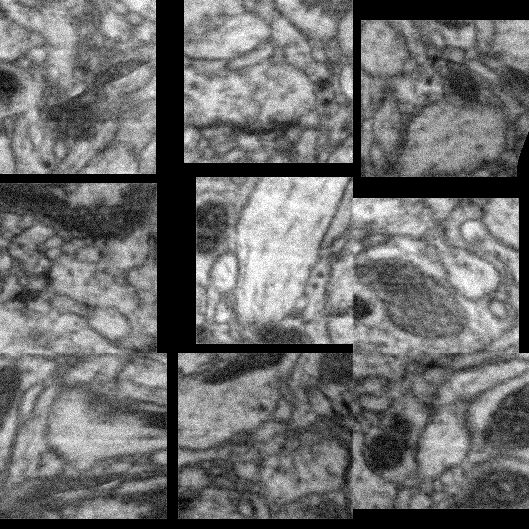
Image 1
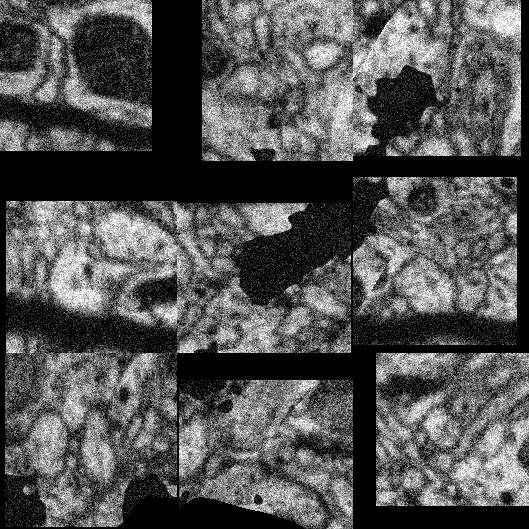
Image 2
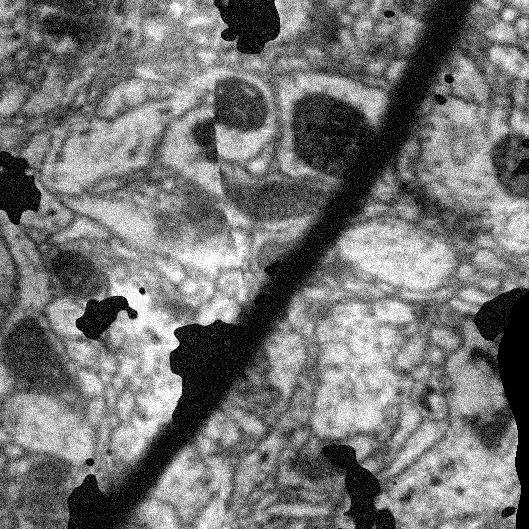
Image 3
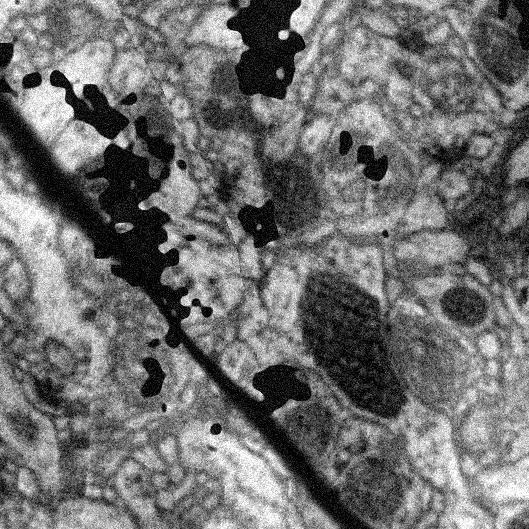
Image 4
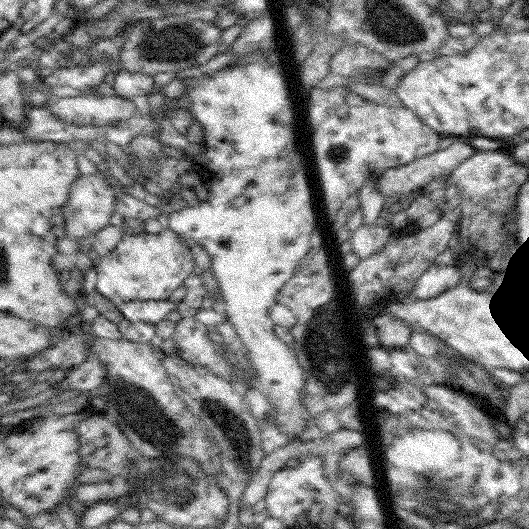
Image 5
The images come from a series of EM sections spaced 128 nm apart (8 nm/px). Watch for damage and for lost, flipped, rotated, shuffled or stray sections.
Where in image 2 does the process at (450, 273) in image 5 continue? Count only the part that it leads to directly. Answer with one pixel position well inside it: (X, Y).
(432, 289)

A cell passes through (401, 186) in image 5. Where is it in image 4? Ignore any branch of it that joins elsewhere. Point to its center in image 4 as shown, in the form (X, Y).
(174, 194)

